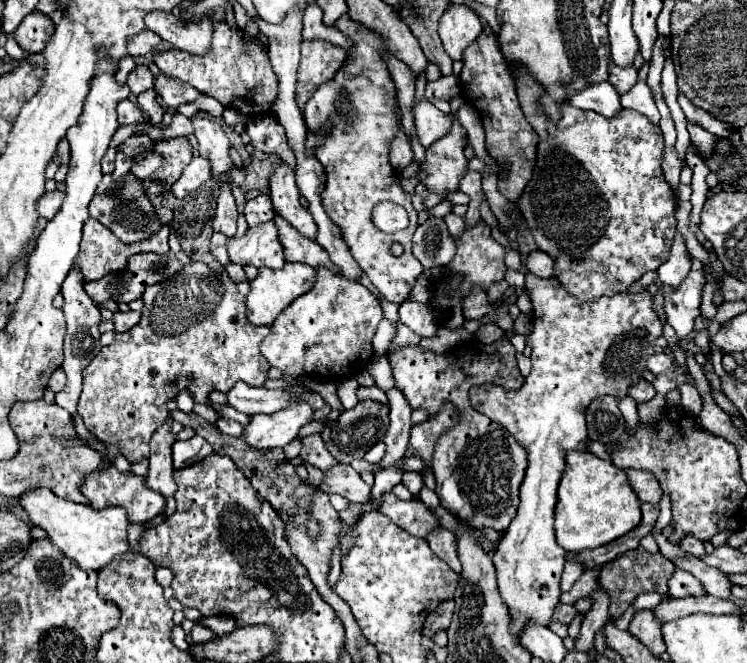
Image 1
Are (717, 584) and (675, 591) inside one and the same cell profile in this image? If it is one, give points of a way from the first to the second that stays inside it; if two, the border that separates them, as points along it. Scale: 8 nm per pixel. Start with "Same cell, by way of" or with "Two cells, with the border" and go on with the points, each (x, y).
Two cells, with the border (677, 569), (690, 572), (690, 574), (693, 574), (702, 583), (702, 586), (704, 586), (704, 588), (706, 589), (707, 595)

